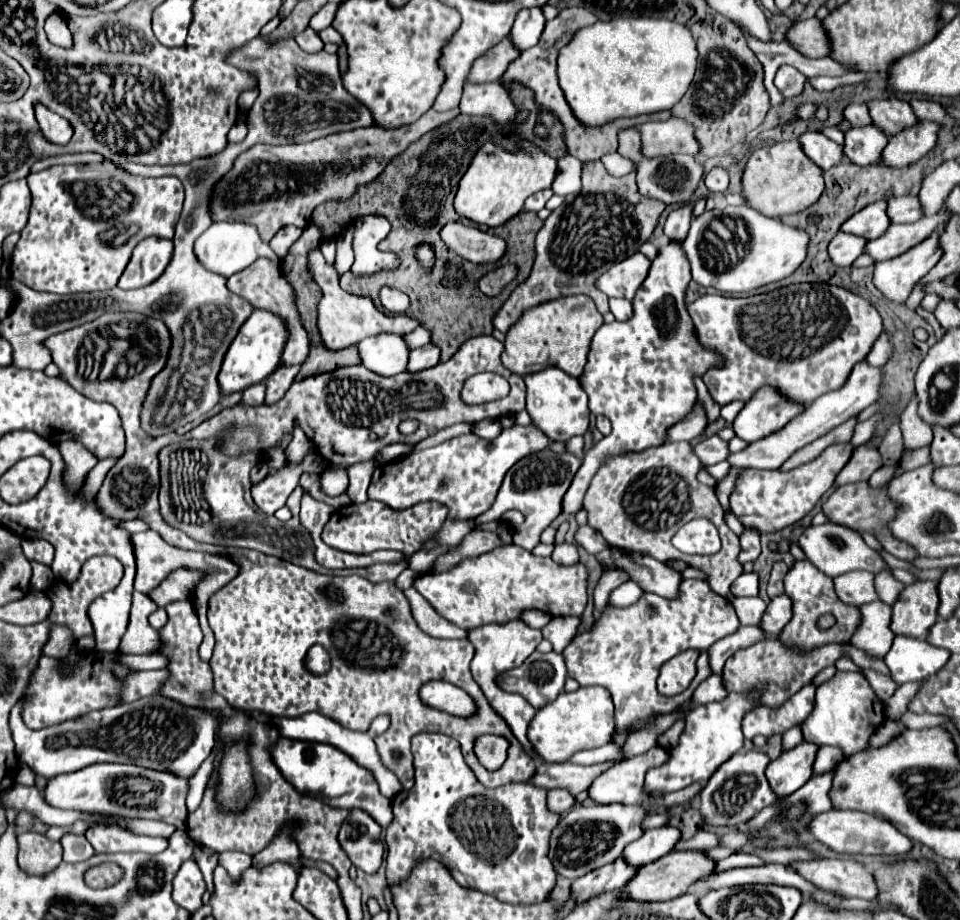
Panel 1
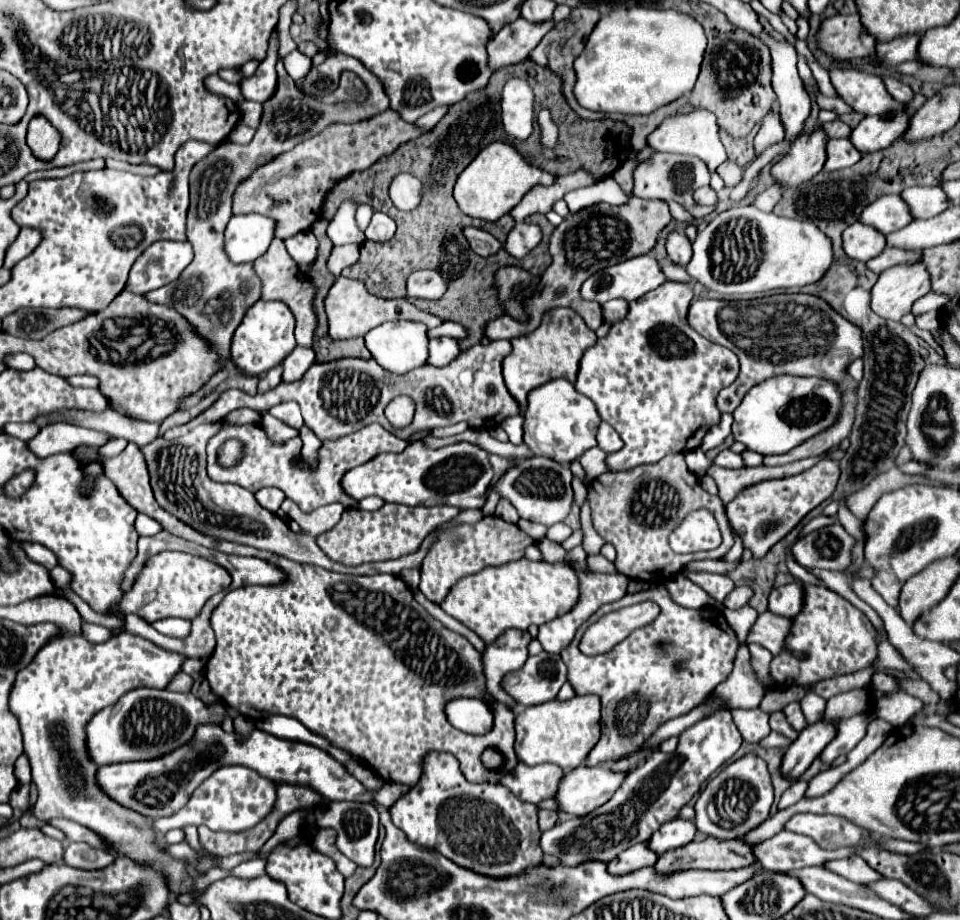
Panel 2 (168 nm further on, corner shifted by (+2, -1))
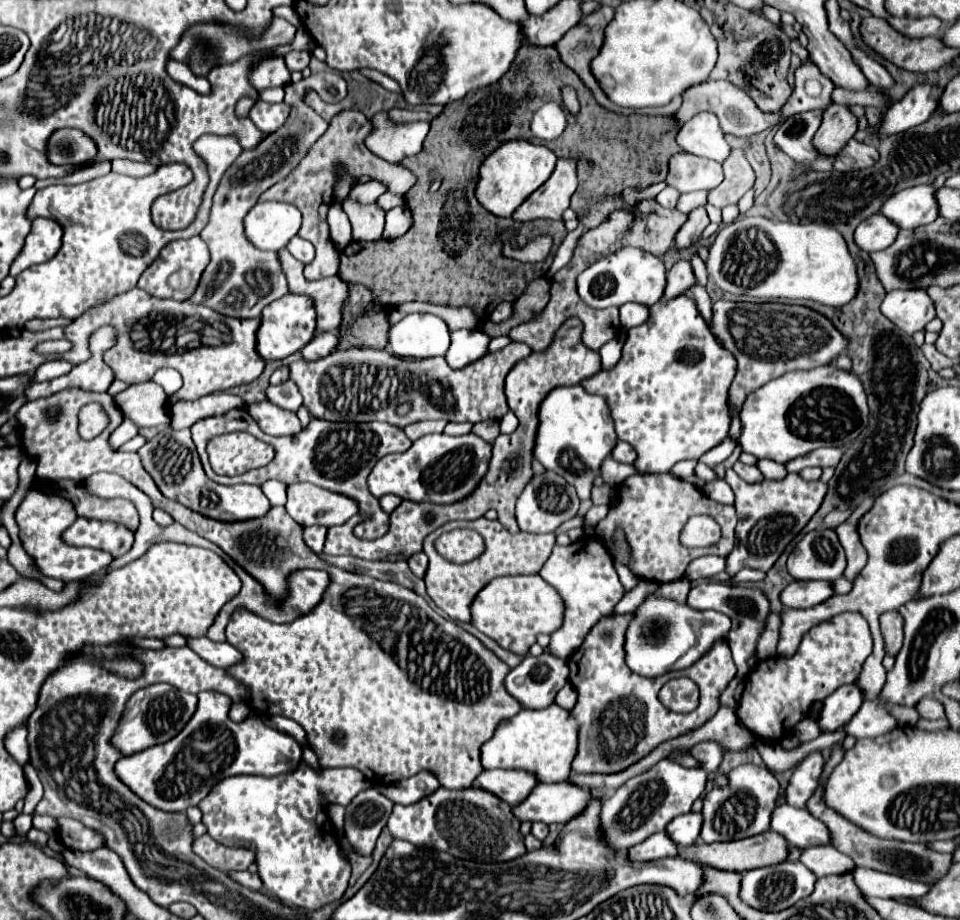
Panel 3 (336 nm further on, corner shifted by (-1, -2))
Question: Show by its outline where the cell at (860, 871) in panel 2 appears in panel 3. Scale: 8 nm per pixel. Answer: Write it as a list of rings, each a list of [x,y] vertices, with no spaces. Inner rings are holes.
[[[857,867],[853,871],[857,887],[867,897],[885,897],[885,899],[897,899],[897,897],[923,897],[931,891],[931,885],[923,885],[923,881],[911,881],[903,879],[899,875],[887,875],[879,871],[871,871],[865,867]]]

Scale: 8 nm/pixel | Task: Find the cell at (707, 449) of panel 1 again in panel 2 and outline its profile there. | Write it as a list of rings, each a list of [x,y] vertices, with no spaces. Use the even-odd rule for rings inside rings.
[[[720,450],[718,456],[714,458],[714,462],[722,468],[742,468],[744,462],[742,462],[742,456],[732,452],[732,450]]]

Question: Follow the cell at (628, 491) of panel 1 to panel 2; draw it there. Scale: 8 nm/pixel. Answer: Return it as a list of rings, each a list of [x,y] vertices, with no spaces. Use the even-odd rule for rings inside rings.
[[[668,454],[664,460],[656,464],[642,464],[624,472],[604,472],[588,486],[588,504],[592,510],[592,522],[596,532],[616,548],[616,568],[628,578],[646,580],[646,582],[662,582],[670,574],[680,572],[690,560],[696,558],[722,558],[734,544],[730,524],[718,496],[704,492],[698,484],[698,478],[688,470],[684,462],[684,454]],[[706,508],[714,514],[720,532],[722,544],[716,550],[706,554],[676,554],[668,550],[670,532],[684,520],[684,516],[692,510]]]

